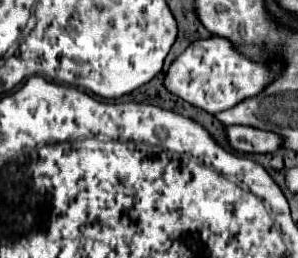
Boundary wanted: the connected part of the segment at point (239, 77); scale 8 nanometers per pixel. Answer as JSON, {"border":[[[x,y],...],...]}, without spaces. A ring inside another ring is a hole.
{"border":[[[206,38],[206,40],[194,40],[168,68],[168,74],[164,78],[164,88],[182,98],[184,102],[206,110],[210,114],[228,110],[242,102],[244,98],[250,98],[266,88],[268,82],[272,82],[272,76],[276,76],[280,68],[274,68],[272,64],[256,64],[248,58],[244,58],[226,38]]]}

